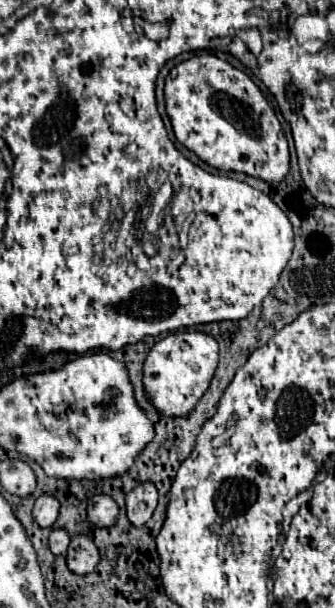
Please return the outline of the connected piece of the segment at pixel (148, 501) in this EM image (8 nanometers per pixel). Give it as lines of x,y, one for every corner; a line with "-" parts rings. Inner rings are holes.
139,483
131,493
125,497
125,509
127,509
127,519
131,525
141,527
145,525
153,511
157,507
157,489
153,483

